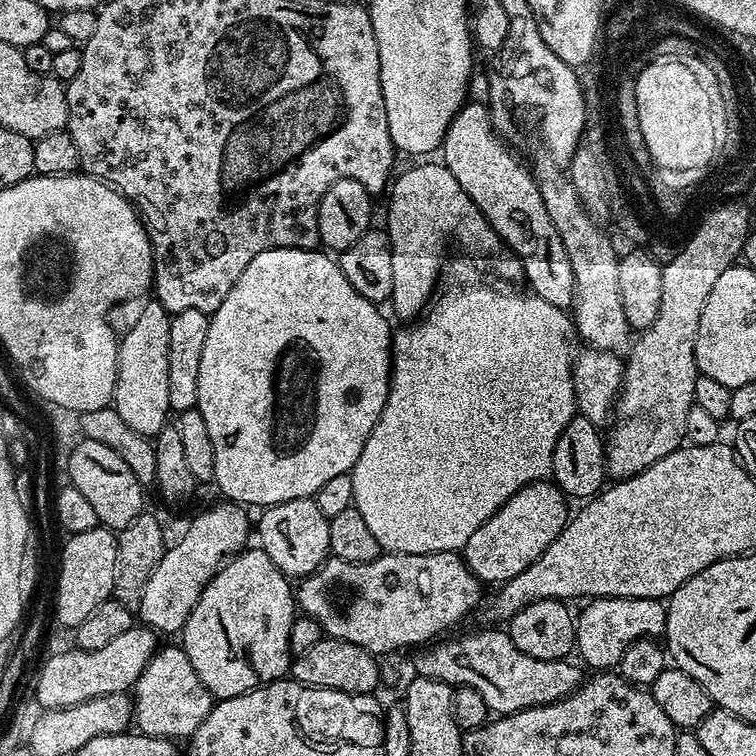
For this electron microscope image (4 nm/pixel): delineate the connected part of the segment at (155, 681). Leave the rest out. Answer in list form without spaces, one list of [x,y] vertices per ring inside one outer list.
[[[161,647],[136,679],[134,724],[146,736],[191,738],[210,714],[213,703],[214,698],[206,686],[202,686],[202,678],[194,674],[194,666],[190,666],[190,658],[186,658],[183,647]]]

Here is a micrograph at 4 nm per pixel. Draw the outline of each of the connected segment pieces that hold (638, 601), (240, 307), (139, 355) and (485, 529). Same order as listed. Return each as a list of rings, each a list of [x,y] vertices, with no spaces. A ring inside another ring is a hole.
[[[602,596],[592,598],[581,610],[576,621],[575,651],[592,667],[592,670],[612,670],[620,663],[628,647],[636,640],[663,637],[666,626],[666,607],[661,601],[650,598]]]
[[[271,248],[262,254],[258,254],[258,258],[254,258],[254,262],[250,262],[250,266],[246,266],[246,270],[242,270],[242,278],[238,278],[238,282],[234,282],[234,286],[230,290],[230,294],[226,294],[222,306],[218,306],[218,310],[211,313],[208,329],[206,330],[206,346],[202,350],[202,363],[198,366],[198,398],[196,399],[195,408],[202,414],[202,419],[206,422],[206,430],[210,433],[210,442],[214,442],[214,474],[212,475],[212,480],[214,484],[220,487],[220,492],[224,495],[221,497],[225,501],[241,506],[253,506],[252,504],[267,506],[269,504],[290,502],[291,500],[307,500],[315,497],[316,492],[322,490],[323,484],[330,478],[338,478],[338,474],[351,473],[352,467],[358,462],[358,454],[362,454],[362,446],[366,446],[366,438],[370,438],[370,430],[374,430],[374,426],[386,406],[388,384],[392,381],[392,338],[394,328],[388,325],[387,318],[376,308],[379,307],[373,301],[362,298],[362,294],[358,294],[358,290],[354,290],[354,286],[350,286],[350,278],[346,278],[346,274],[342,274],[339,263],[324,250]]]
[[[149,299],[149,304],[137,314],[136,321],[129,326],[128,333],[119,337],[116,350],[116,395],[114,397],[114,407],[118,414],[122,414],[122,422],[126,422],[130,430],[138,430],[138,434],[149,438],[155,438],[170,420],[169,350],[170,314],[156,299]]]
[[[547,479],[536,480],[518,490],[474,534],[462,549],[464,564],[485,585],[505,584],[514,574],[522,574],[558,538],[570,519],[569,501],[555,483]]]

